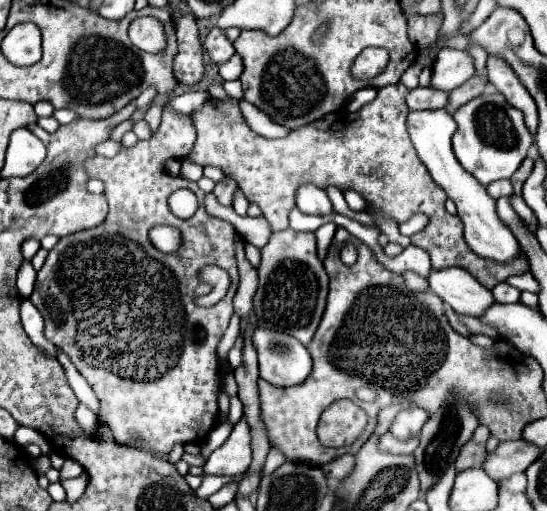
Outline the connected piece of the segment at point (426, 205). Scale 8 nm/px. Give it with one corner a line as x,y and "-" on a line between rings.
401,82
385,86
371,104
365,104
359,112
355,112
355,120
337,120
325,132
315,126
303,126
277,140
251,132
251,128
243,124
237,100
207,100
191,114
197,140
185,160
199,166
215,166
231,176
247,200
259,206
273,232
289,226
289,212
295,208
295,192
299,186
313,184
321,190
335,186
341,192
359,192
365,198
369,212
395,222
405,222
417,212
427,214
429,224
423,228
421,236
417,234
419,240
413,240
413,244
429,252
435,268
465,268
489,290
495,284
505,282
507,276
529,270
525,254
521,254
515,262
497,264
475,256
475,252
467,248
467,242
463,240
463,222
459,216
451,216
445,210
447,194
443,188
437,190
437,184
431,180
409,140
405,128
405,118
409,112
405,104
407,92
409,88

